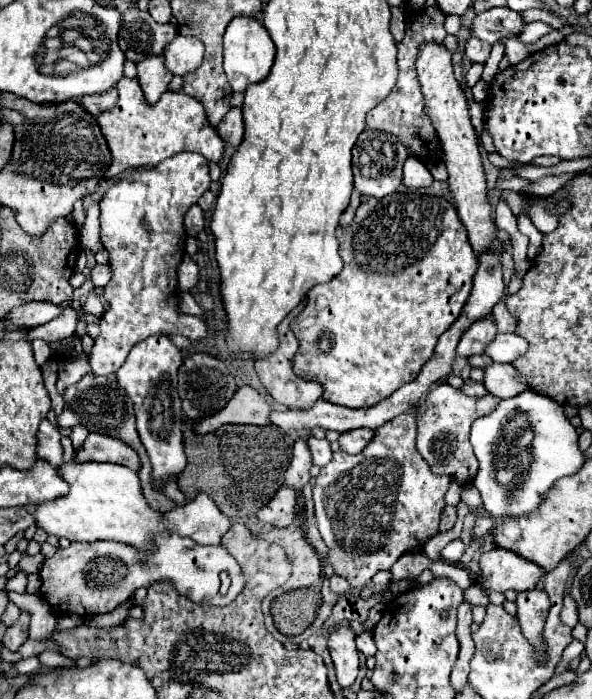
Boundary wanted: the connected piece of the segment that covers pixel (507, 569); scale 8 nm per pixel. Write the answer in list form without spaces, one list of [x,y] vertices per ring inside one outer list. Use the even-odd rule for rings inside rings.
[[[494,549],[482,555],[482,587],[494,591],[528,591],[538,585],[544,575],[540,565],[534,561],[526,561],[526,557],[510,551],[510,549]]]

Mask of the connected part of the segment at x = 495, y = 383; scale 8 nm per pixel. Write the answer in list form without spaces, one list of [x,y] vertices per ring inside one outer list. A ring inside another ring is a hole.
[[[492,363],[484,371],[486,371],[484,385],[498,399],[510,399],[510,397],[530,389],[526,385],[526,381],[522,381],[522,373],[516,373],[516,369],[512,365]]]

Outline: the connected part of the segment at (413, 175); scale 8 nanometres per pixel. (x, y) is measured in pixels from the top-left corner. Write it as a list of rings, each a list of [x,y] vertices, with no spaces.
[[[408,157],[406,163],[404,163],[404,179],[402,183],[406,187],[428,187],[432,185],[432,175],[428,171],[428,167],[416,159],[416,157]]]

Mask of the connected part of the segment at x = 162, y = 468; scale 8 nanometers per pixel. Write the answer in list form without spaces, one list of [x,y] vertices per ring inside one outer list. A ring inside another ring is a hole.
[[[148,337],[142,343],[134,345],[118,369],[118,385],[126,389],[136,409],[136,427],[138,435],[148,451],[154,475],[152,483],[158,485],[170,475],[178,475],[186,467],[186,453],[182,441],[182,407],[176,391],[178,369],[182,365],[180,349],[168,337]]]

